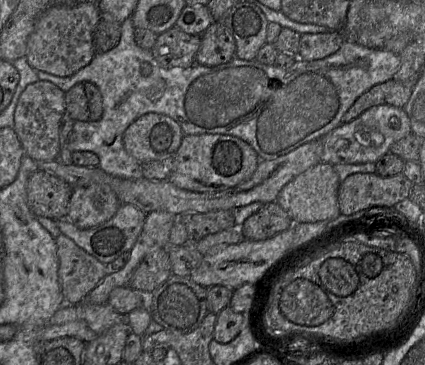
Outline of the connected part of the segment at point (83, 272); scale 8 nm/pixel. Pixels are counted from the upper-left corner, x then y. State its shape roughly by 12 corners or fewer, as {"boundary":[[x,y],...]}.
{"boundary":[[55,238],[66,304],[78,304],[109,266],[70,238]]}

